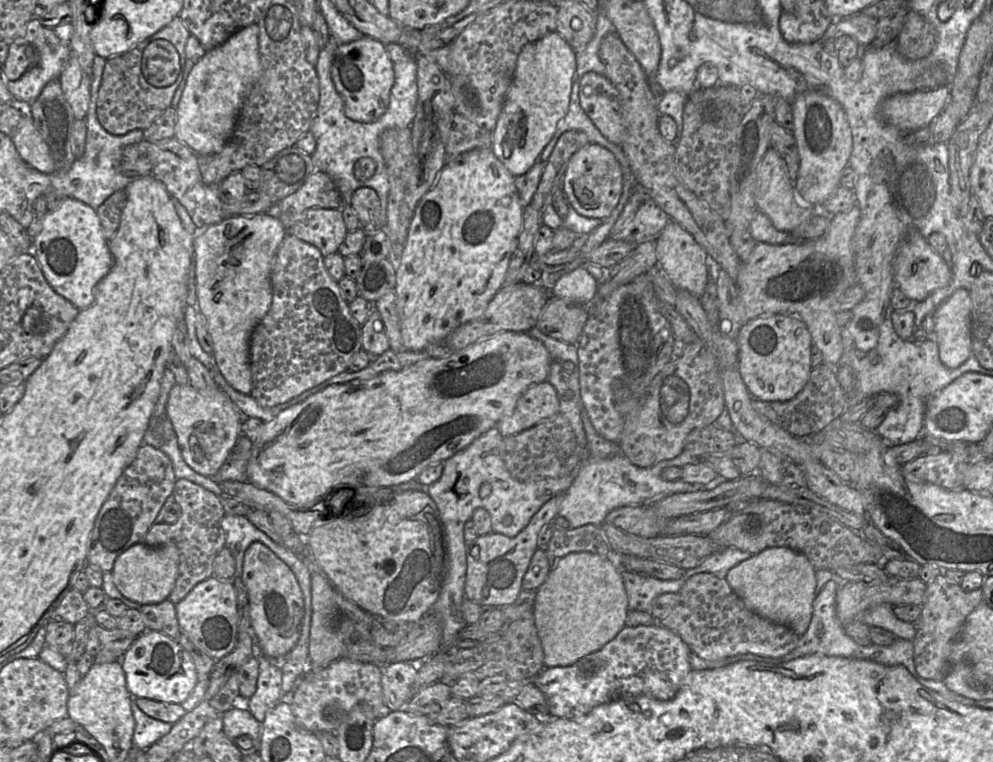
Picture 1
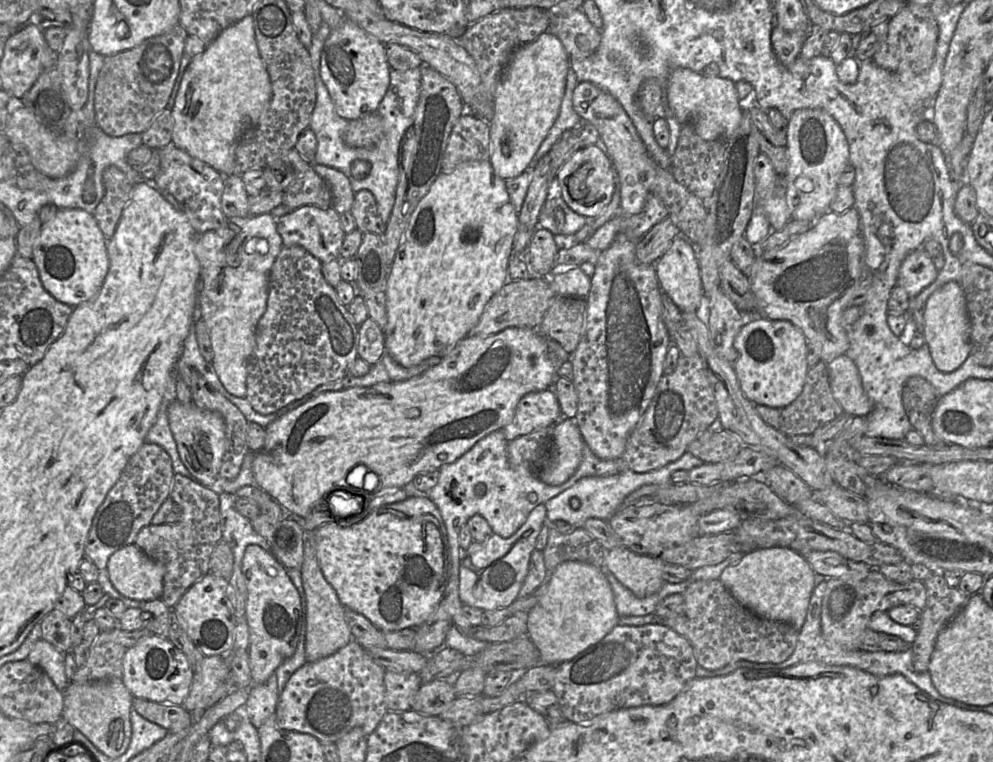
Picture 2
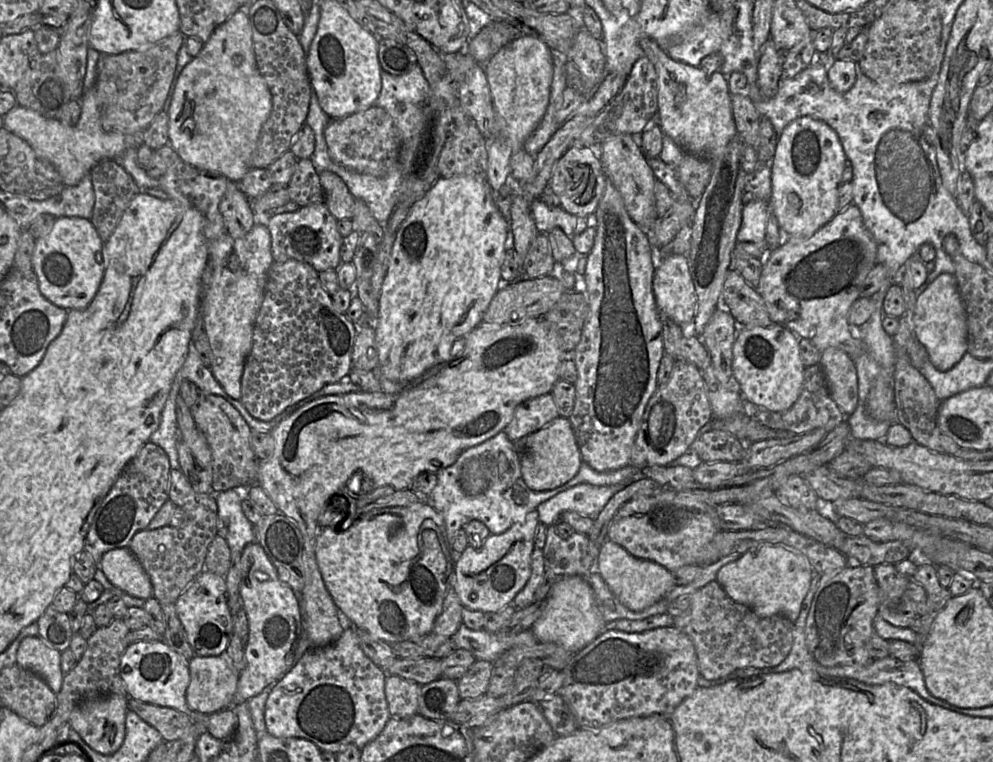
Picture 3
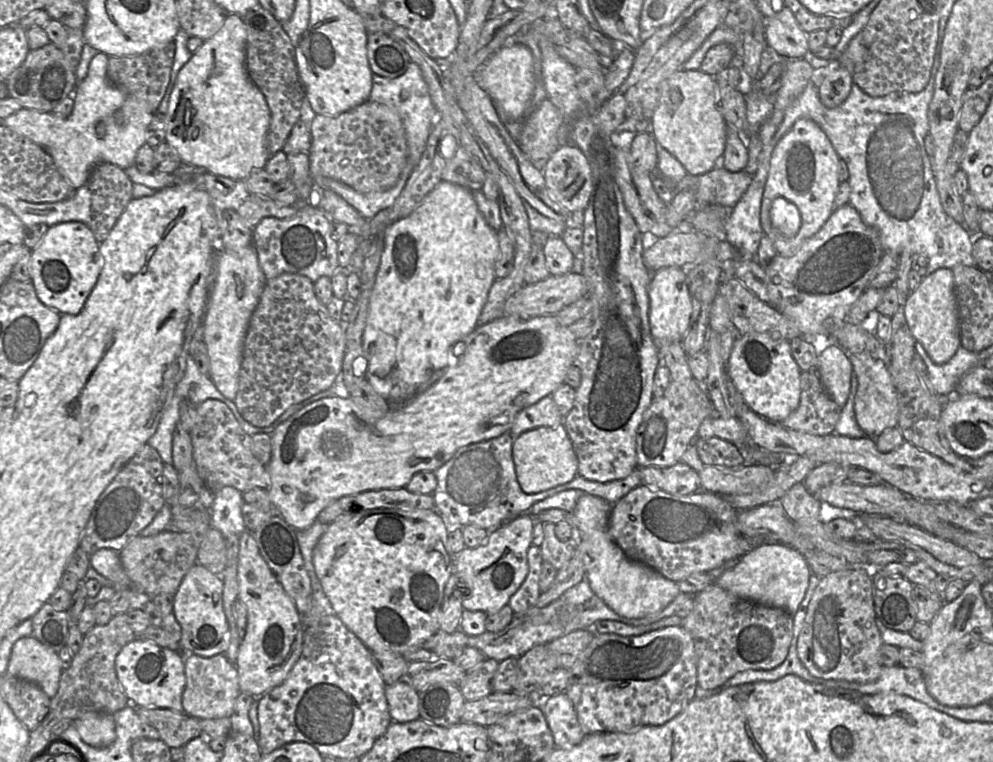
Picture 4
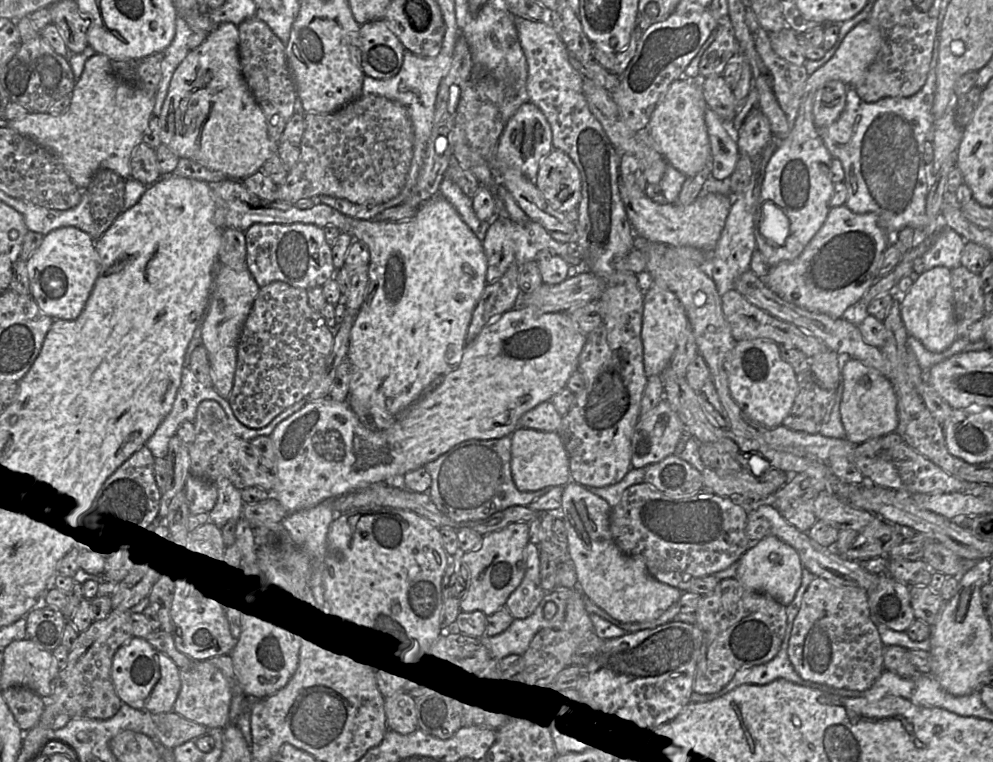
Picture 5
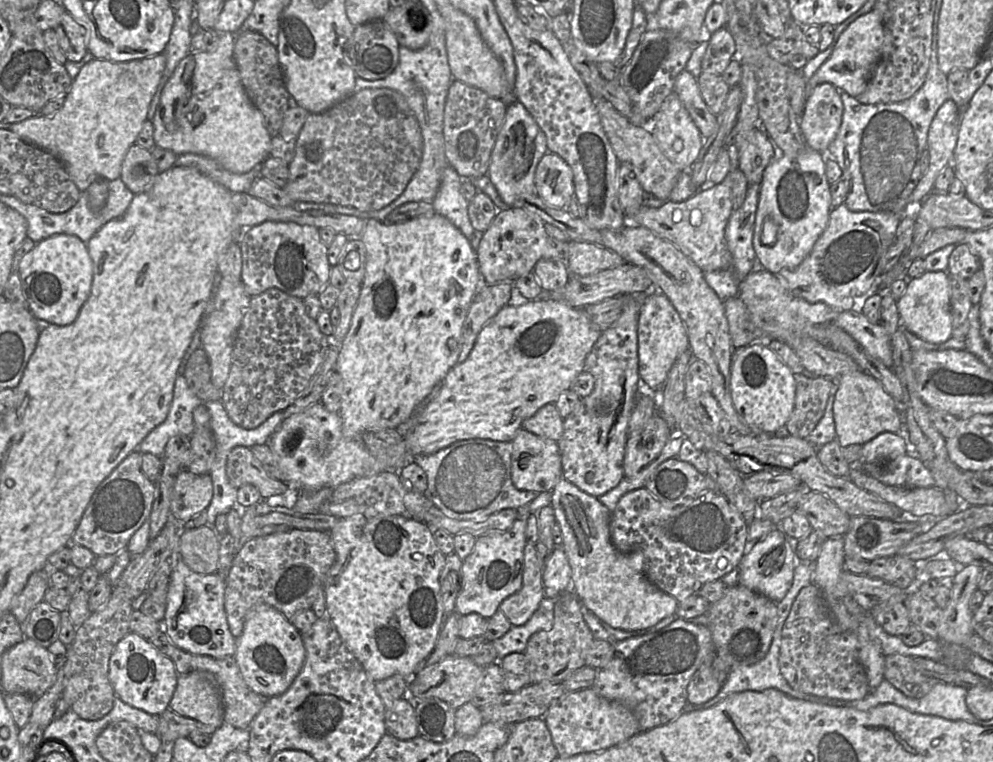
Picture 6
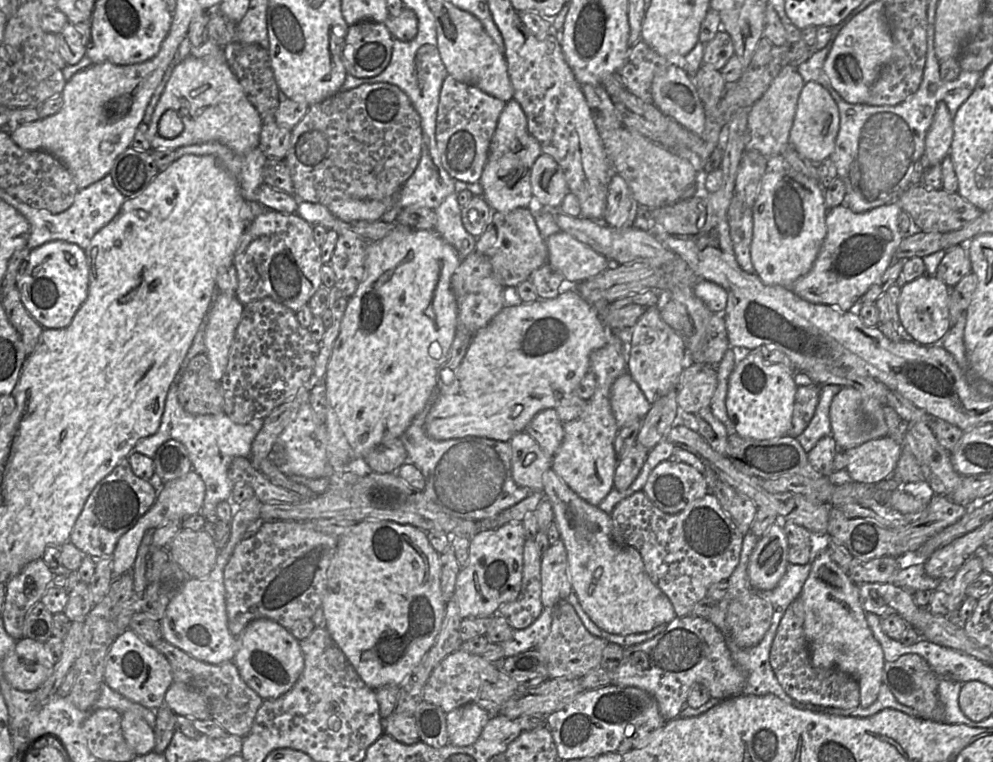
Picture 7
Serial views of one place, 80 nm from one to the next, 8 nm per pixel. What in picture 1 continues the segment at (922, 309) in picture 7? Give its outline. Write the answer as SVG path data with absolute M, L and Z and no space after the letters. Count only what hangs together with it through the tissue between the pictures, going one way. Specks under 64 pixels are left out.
M960 288L933 314L939 357L950 369L961 366L972 354L971 311L970 293Z

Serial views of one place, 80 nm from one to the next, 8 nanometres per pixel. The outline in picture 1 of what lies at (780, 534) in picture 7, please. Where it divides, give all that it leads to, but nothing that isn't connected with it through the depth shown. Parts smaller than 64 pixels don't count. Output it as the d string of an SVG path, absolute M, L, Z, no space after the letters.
M769 547L733 566L725 579L748 609L771 622L790 628L800 636L806 631L812 615L816 595L815 570L803 553L789 547Z

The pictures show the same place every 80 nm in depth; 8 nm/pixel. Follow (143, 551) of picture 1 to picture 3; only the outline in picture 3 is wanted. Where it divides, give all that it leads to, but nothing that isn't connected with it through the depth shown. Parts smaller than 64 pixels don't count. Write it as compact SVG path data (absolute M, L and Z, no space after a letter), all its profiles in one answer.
M128 547L106 552L101 559L101 570L125 593L144 600L153 597L151 580Z

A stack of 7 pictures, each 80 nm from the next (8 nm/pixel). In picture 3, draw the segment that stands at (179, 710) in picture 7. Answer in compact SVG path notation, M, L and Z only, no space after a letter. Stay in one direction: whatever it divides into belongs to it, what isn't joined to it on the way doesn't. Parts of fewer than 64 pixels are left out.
M226 652L219 656L195 656L189 661L189 670L186 701L190 709L213 714L231 705L240 673Z

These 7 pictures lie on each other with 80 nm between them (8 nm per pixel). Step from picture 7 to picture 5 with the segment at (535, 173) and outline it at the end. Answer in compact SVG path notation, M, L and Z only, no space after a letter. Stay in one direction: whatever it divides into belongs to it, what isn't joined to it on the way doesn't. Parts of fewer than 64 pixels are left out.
M552 150L541 161L535 183L554 209L568 212L578 207L582 197L581 177L565 152Z

